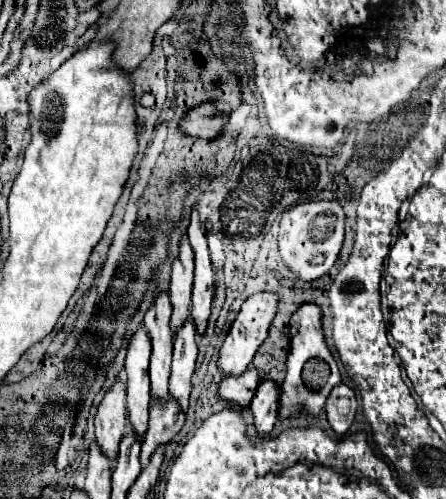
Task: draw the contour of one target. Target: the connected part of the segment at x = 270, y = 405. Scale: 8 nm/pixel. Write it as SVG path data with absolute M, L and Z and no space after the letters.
M265 381L257 387L255 397L249 405L253 413L253 425L257 435L271 433L277 421L277 403L279 403L279 389L273 381Z

